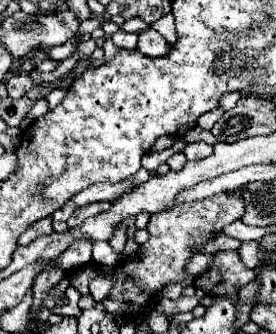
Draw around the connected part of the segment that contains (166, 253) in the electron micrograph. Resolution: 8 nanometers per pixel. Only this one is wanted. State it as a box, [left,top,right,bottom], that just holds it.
[109,189,245,307]

